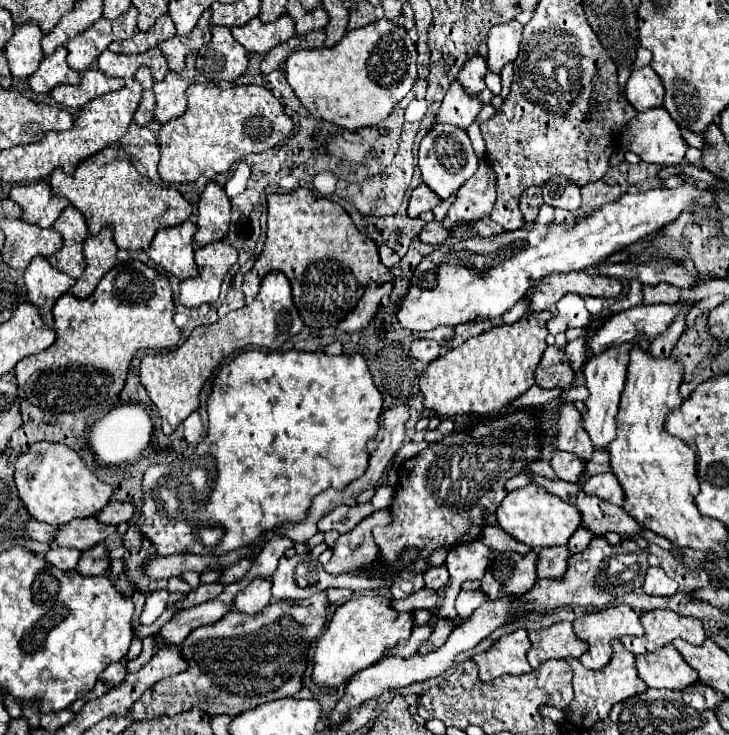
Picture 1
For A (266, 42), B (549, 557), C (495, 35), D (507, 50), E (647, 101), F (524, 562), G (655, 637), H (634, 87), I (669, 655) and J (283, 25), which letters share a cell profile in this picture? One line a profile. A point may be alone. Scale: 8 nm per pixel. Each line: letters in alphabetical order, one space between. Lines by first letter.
A J
B
C D
E H
F
G
I

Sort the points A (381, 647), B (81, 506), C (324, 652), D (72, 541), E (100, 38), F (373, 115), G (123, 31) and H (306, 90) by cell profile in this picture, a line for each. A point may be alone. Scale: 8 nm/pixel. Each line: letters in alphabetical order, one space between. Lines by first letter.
A C
B
D
E G
F H

